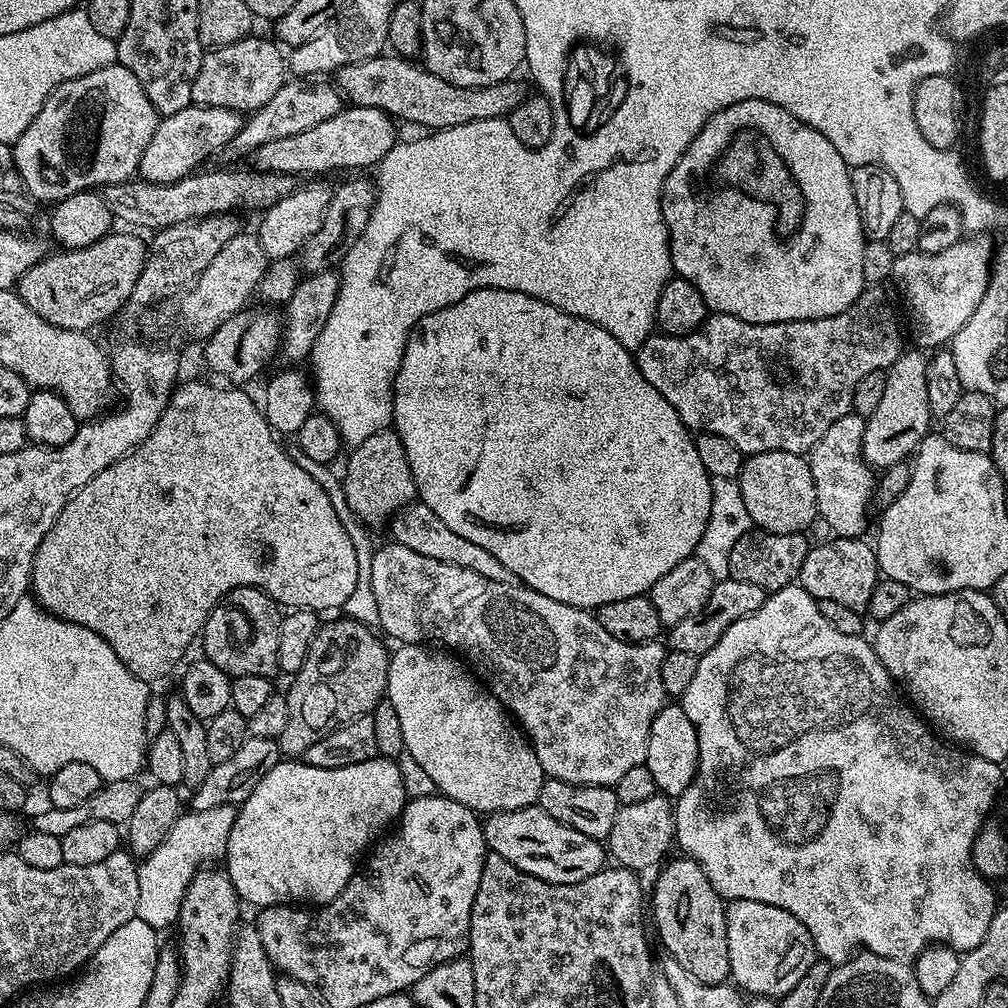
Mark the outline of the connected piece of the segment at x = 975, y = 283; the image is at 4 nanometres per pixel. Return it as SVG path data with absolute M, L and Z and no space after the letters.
M972 234L938 254L917 250L896 258L892 280L900 287L904 304L912 315L912 336L917 349L940 350L951 345L958 330L970 322L970 314L978 310L978 302L982 302L982 294L986 294L994 267L994 244L986 237Z

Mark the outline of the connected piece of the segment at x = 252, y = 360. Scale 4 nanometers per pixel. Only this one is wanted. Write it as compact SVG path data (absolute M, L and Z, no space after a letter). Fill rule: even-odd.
M249 306L243 312L234 314L214 334L203 341L204 364L212 372L217 372L225 381L240 386L243 380L252 380L272 360L272 355L282 348L282 320L275 311L267 307Z

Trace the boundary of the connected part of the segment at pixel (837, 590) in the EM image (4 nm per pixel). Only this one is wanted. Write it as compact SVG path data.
M831 538L825 544L813 543L806 554L806 562L802 562L799 585L806 589L816 601L838 602L842 606L850 606L850 610L867 613L870 594L874 594L876 581L881 579L881 570L876 561L876 549L864 538Z

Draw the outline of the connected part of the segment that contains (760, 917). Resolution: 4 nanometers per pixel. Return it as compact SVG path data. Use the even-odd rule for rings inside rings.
M733 900L727 905L726 914L726 938L730 950L730 980L741 993L749 997L766 996L779 998L790 994L794 985L810 970L810 966L818 959L816 947L802 922L794 918L785 908L770 906L766 902L754 902L753 900Z

